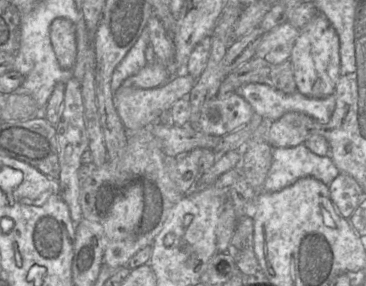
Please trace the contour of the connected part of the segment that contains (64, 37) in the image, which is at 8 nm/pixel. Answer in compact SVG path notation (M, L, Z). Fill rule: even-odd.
M56 18L50 25L50 40L56 59L63 69L73 69L76 56L75 27L67 19Z

